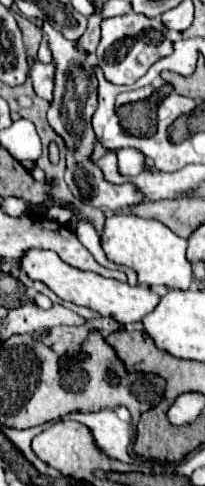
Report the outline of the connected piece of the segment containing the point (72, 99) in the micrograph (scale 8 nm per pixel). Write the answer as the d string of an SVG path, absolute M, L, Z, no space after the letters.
M54 28L50 34L46 34L46 38L50 42L50 50L52 50L54 64L56 64L56 88L54 88L54 100L52 100L50 110L48 110L48 122L66 140L66 148L68 148L66 184L70 186L72 194L78 200L104 210L108 216L118 214L118 212L128 212L134 206L146 202L146 196L132 182L122 184L122 186L114 186L114 184L106 182L102 172L90 160L90 154L92 154L92 148L96 142L90 118L98 106L98 100L96 100L98 80L92 74L92 66L86 60L86 52L80 52L76 48L76 42L66 40Z

